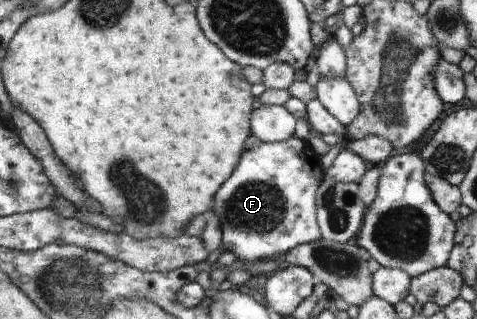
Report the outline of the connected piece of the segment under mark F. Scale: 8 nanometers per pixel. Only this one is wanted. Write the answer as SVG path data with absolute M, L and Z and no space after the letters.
M250 136L241 160L228 181L217 192L217 201L212 211L219 220L222 231L221 244L226 252L232 253L238 261L260 262L278 258L294 247L312 242L321 237L316 216L316 191L325 178L320 162L321 156L306 140L291 136L277 143L265 143Z

